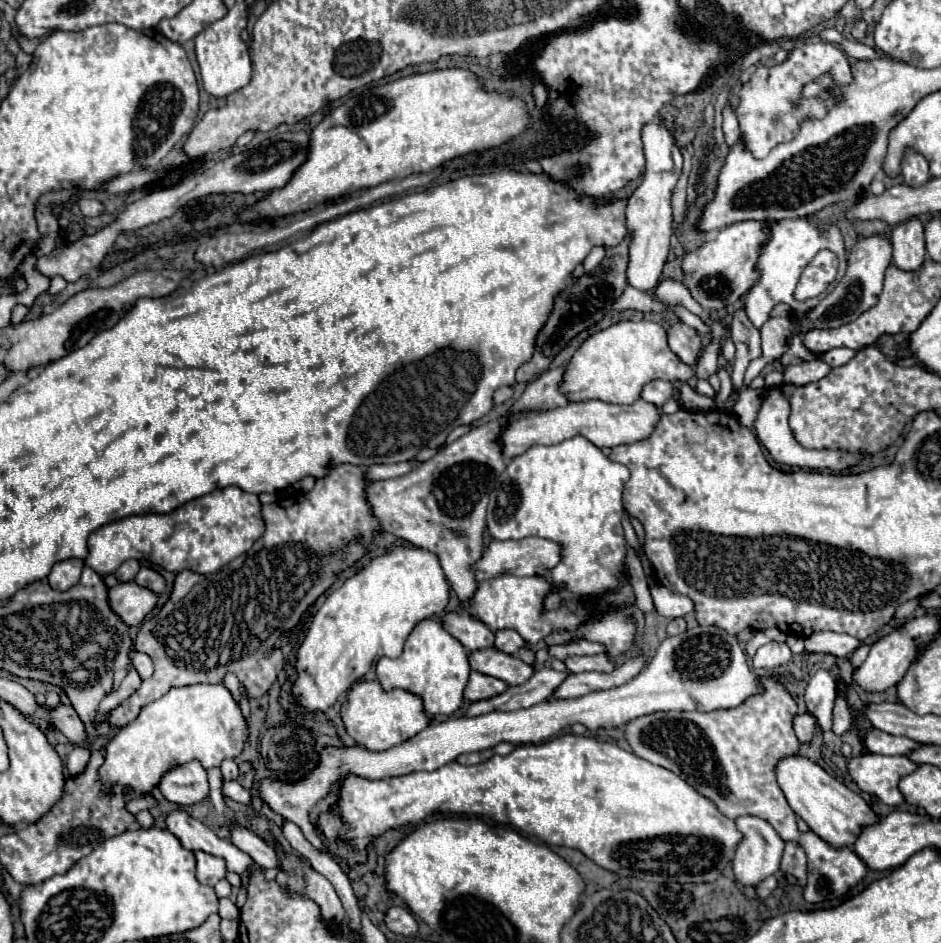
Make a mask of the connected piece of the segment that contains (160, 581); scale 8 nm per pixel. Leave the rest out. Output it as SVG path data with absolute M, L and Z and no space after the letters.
M142 567L142 569L138 571L136 583L142 585L142 587L146 587L146 589L150 589L150 591L154 591L154 593L158 593L158 595L164 593L164 589L166 589L164 577L162 577L158 571L150 569L150 567Z

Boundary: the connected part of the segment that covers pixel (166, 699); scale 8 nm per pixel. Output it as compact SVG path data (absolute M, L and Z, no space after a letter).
M200 683L170 689L158 701L146 705L136 721L122 727L108 743L100 769L104 789L118 783L138 793L150 793L158 777L186 761L200 761L204 769L220 767L224 759L236 759L248 741L250 727L240 705L224 683Z

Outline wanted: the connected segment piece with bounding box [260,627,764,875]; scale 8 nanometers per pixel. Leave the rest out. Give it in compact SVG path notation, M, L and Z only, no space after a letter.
M694 627L688 633L680 633L676 637L668 637L652 657L650 665L638 673L628 683L608 689L594 691L574 699L550 699L542 701L528 709L518 711L492 711L478 717L448 717L438 723L430 723L424 731L420 731L410 741L392 747L388 751L372 753L364 747L326 747L322 751L322 765L306 777L306 781L272 781L264 779L260 787L262 799L280 813L284 819L296 823L304 837L322 853L330 855L342 871L348 875L350 865L346 859L334 855L324 839L320 839L314 827L308 821L308 811L330 791L330 787L342 781L346 775L354 773L366 779L388 779L398 775L408 775L414 771L434 771L450 761L456 761L458 755L470 751L492 749L502 741L514 745L526 743L544 743L556 737L562 729L574 723L586 725L590 731L610 731L626 725L628 721L658 713L658 711L718 711L718 709L734 709L742 705L752 695L762 695L764 687L760 677L748 667L746 655L738 645L738 639L728 635L718 627Z

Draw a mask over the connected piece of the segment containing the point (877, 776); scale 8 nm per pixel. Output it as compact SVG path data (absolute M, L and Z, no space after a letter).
M860 755L850 759L848 771L856 785L884 801L886 805L904 803L904 795L898 789L902 777L914 773L920 765L910 761L906 755L884 757L884 755Z

